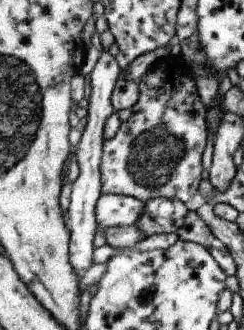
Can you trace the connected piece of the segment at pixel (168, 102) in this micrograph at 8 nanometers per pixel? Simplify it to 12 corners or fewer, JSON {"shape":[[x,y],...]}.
{"shape":[[184,55],[144,75],[103,193],[190,201],[209,107]]}

